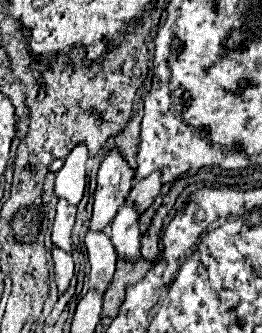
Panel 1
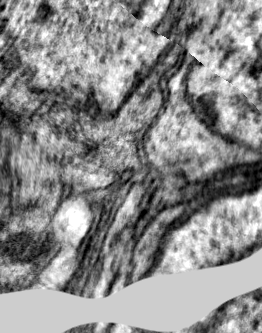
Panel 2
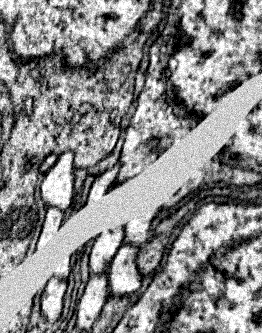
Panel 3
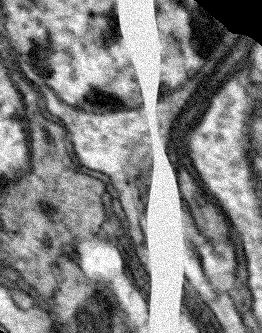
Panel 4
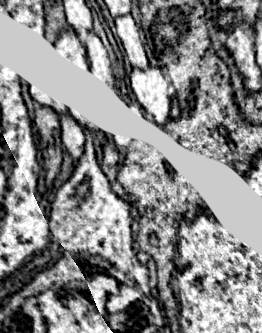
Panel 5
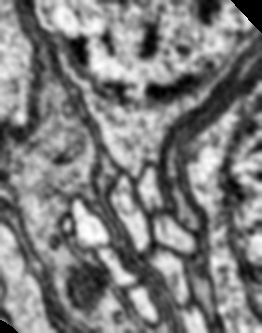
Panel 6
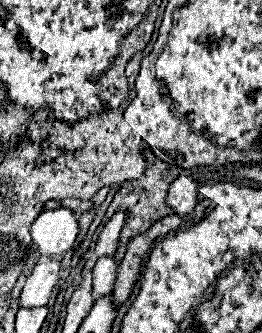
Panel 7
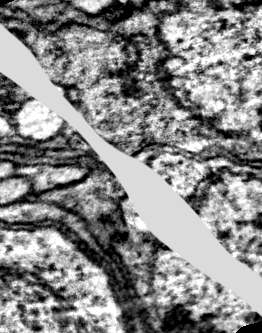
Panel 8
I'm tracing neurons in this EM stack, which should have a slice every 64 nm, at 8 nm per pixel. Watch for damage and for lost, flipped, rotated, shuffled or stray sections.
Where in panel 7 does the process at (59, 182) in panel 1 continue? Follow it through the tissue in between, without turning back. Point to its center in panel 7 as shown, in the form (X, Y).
(54, 232)

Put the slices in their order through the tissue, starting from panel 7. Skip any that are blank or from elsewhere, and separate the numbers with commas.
7, 8, 2, 4, 5, 3, 6, 1

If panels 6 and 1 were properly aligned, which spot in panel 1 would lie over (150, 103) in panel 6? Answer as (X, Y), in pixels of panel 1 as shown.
(197, 137)

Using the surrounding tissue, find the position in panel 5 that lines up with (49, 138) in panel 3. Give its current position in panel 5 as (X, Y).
(189, 130)

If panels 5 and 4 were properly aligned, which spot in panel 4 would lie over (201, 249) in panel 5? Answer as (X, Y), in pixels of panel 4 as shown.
(0, 139)

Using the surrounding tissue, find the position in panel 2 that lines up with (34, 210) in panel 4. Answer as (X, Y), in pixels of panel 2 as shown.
(87, 140)

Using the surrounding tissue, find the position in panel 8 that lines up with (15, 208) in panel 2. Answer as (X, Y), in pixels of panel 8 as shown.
(61, 39)

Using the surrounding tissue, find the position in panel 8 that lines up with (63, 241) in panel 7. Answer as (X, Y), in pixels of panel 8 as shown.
(26, 127)

